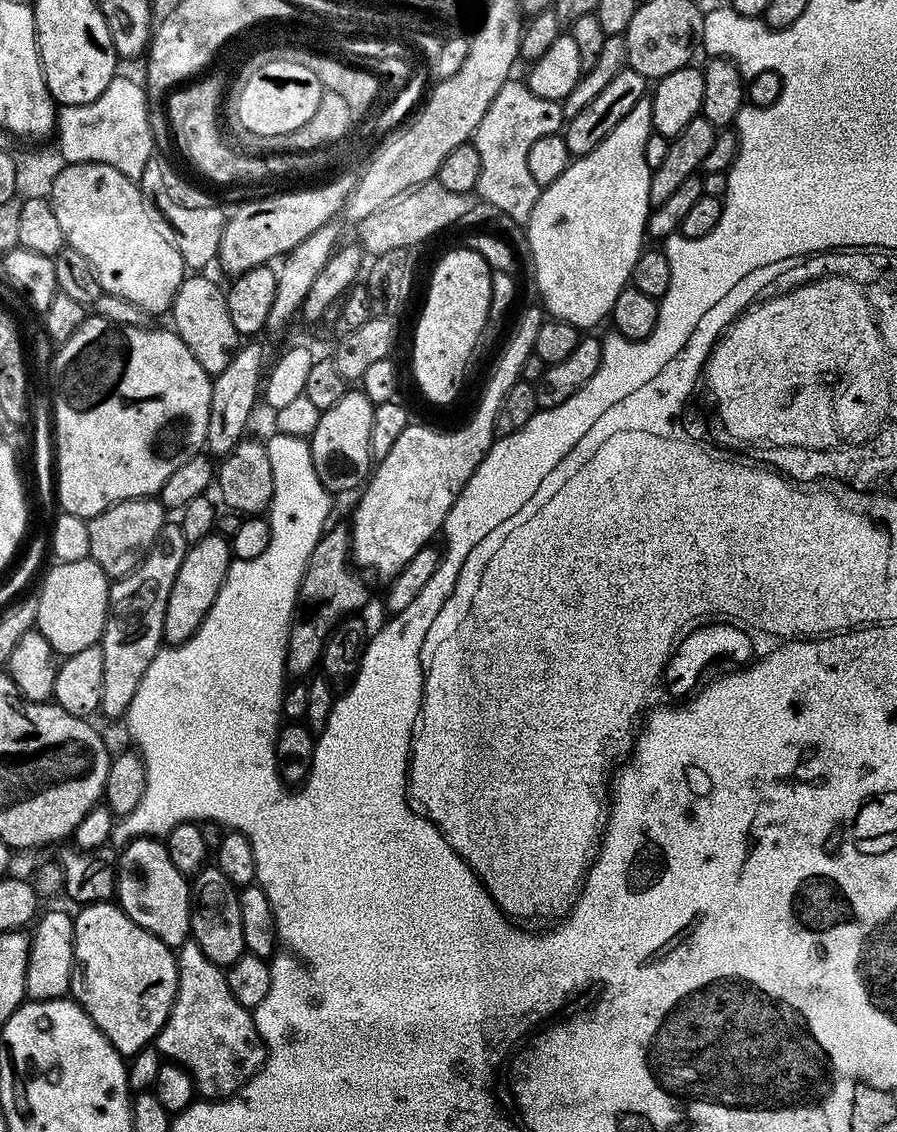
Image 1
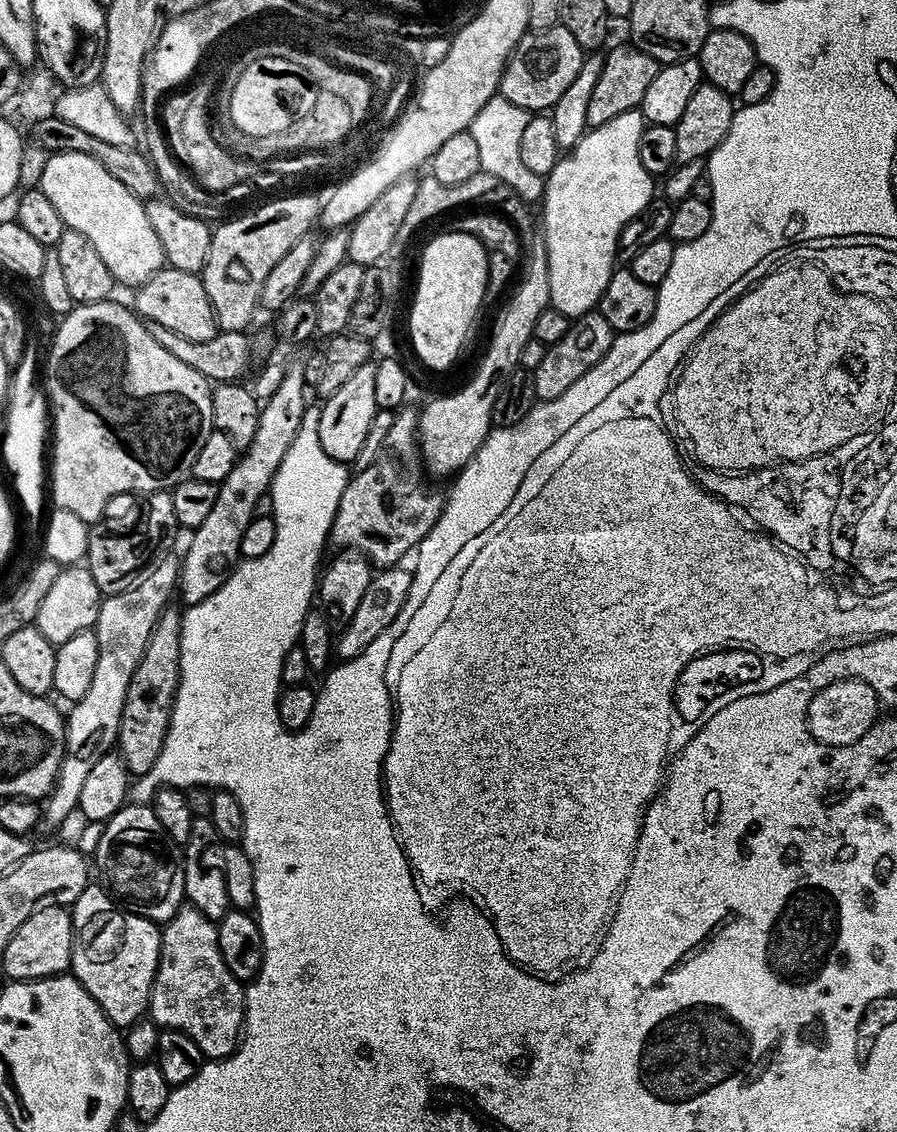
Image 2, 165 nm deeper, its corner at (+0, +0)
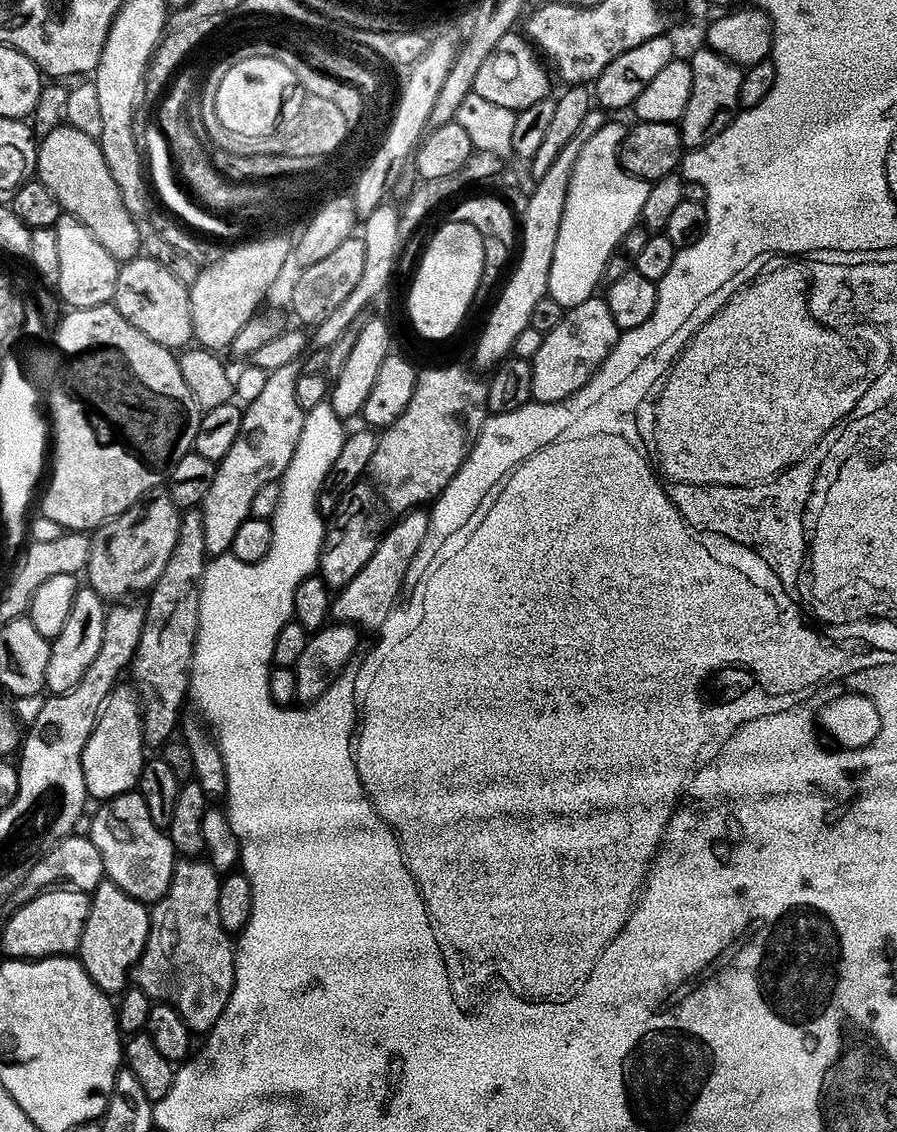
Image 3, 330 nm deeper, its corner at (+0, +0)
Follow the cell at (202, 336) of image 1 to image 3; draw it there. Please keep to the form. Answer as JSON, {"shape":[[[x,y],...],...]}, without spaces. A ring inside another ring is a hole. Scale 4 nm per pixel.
{"shape":[[[137,254],[120,264],[111,303],[115,304],[118,314],[130,322],[130,326],[138,326],[138,330],[142,330],[146,338],[154,338],[158,346],[183,350],[193,343],[188,290],[189,285],[178,282],[162,262],[147,254]]]}

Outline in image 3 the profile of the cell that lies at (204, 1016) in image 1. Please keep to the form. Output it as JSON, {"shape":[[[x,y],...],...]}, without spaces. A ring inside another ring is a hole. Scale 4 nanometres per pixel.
{"shape":[[[177,859],[176,869],[166,894],[151,905],[148,941],[138,958],[136,967],[130,973],[135,987],[143,990],[153,1002],[174,1006],[174,1010],[182,1014],[188,1027],[196,1034],[211,1032],[218,1018],[222,1018],[222,1010],[226,1010],[226,1002],[230,1002],[230,994],[234,986],[236,950],[233,937],[224,929],[222,917],[218,915],[220,881],[221,877],[207,859]]]}

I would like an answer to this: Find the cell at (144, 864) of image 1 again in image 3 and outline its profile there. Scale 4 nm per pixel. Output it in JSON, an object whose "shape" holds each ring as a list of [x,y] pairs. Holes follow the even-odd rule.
{"shape":[[[139,791],[123,792],[121,796],[103,801],[97,808],[100,809],[91,813],[93,832],[90,838],[94,842],[94,846],[98,846],[98,854],[102,854],[105,877],[111,880],[114,886],[118,886],[123,892],[130,894],[130,898],[140,901],[141,904],[145,906],[155,904],[166,894],[176,869],[178,853],[172,844],[172,839],[161,825],[152,821],[150,810],[144,799],[140,797]]]}

